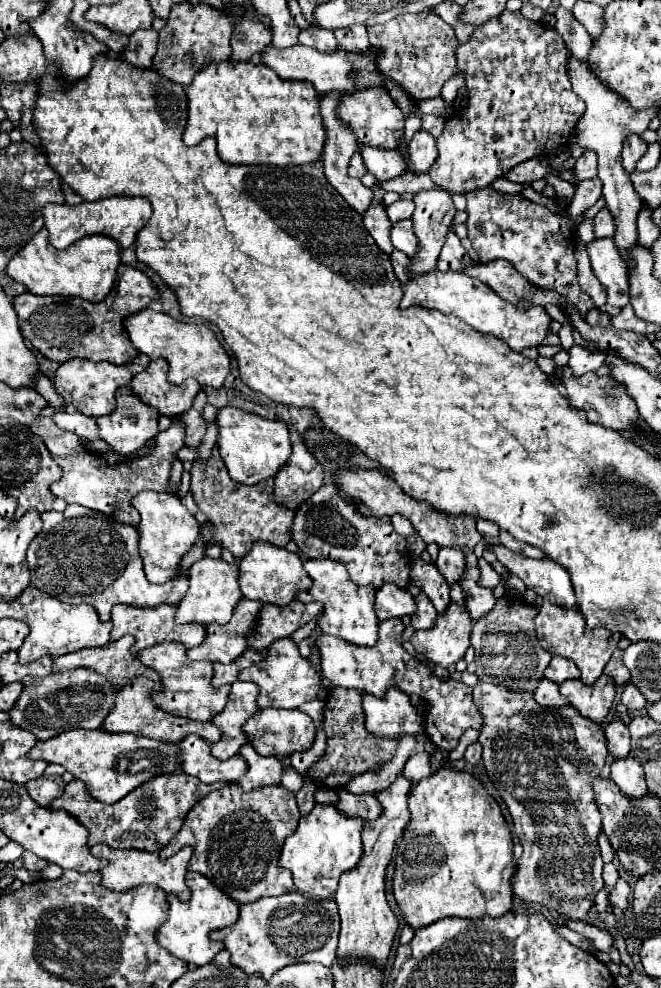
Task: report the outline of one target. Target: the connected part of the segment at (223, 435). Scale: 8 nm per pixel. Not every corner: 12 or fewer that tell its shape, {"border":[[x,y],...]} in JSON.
{"border":[[236,407],[216,411],[216,445],[238,483],[274,477],[288,427]]}

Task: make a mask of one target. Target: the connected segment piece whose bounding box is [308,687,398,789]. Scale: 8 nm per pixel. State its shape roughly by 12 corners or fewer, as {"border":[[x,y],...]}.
{"border":[[330,689],[316,787],[344,787],[390,761],[398,741],[364,727],[362,695]]}

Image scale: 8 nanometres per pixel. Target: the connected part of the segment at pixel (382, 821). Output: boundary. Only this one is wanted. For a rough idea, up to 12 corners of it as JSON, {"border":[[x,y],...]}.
{"border":[[398,773],[374,797],[362,861],[342,873],[338,957],[386,965],[398,919],[384,875],[410,821]]}

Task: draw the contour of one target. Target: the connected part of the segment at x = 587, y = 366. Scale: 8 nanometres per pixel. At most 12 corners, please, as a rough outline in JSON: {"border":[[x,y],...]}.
{"border":[[582,345],[570,349],[568,367],[576,375],[596,371],[606,355],[588,351]]}

